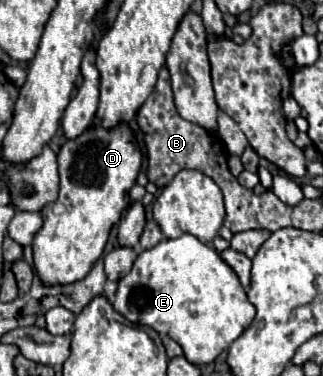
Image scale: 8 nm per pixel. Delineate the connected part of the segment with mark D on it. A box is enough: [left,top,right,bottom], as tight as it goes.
[32,122,142,286]

